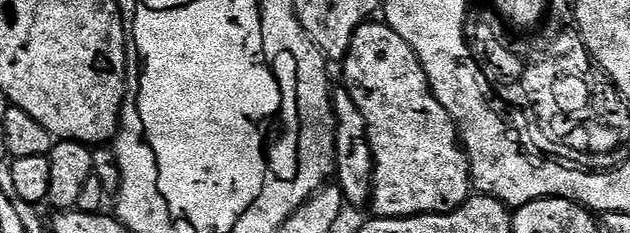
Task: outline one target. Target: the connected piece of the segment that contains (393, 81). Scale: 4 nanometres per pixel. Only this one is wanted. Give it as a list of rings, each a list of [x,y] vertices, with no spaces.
[[[370,19],[355,31],[343,68],[343,88],[355,99],[355,107],[367,119],[371,151],[375,159],[372,212],[379,217],[421,217],[425,213],[450,213],[471,196],[469,157],[462,146],[457,125],[447,115],[443,103],[435,99],[427,75],[407,39],[384,20]]]

